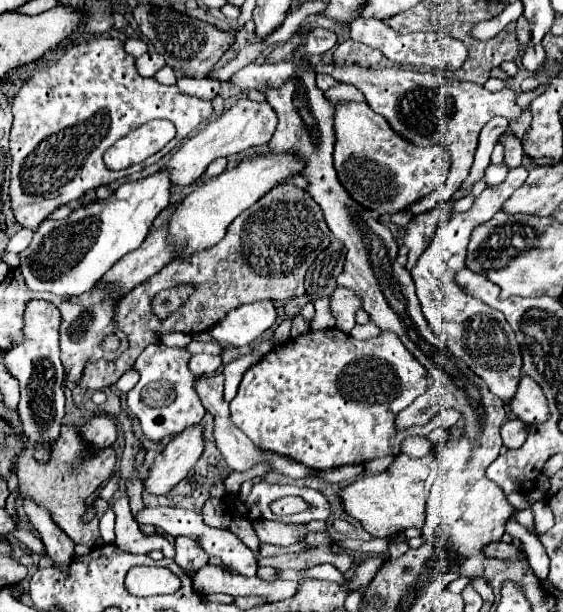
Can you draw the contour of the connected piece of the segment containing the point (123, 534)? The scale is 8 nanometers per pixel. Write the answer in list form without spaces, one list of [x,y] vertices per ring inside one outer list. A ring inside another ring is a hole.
[[[121,497],[113,503],[117,523],[115,523],[115,545],[127,553],[133,555],[143,555],[151,551],[163,551],[165,557],[173,557],[175,549],[173,545],[163,537],[163,535],[143,535],[139,525],[135,523],[127,497]]]

